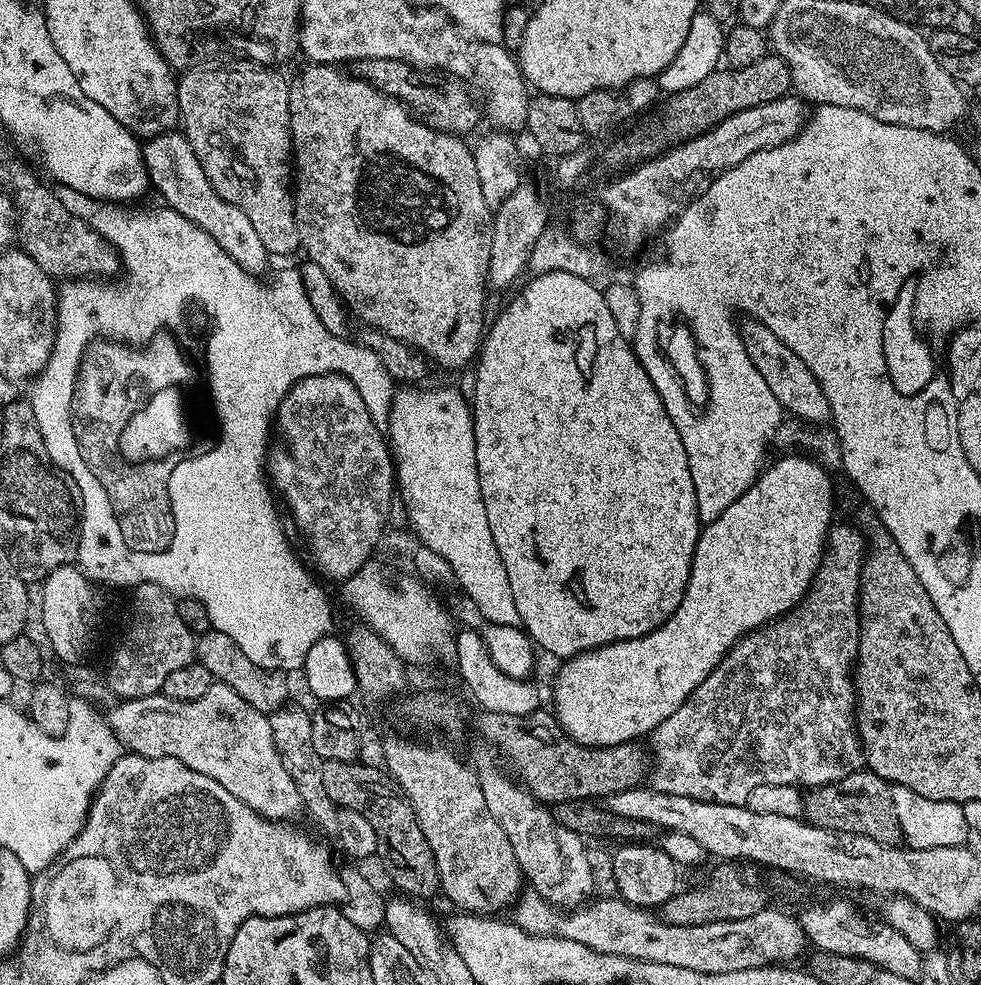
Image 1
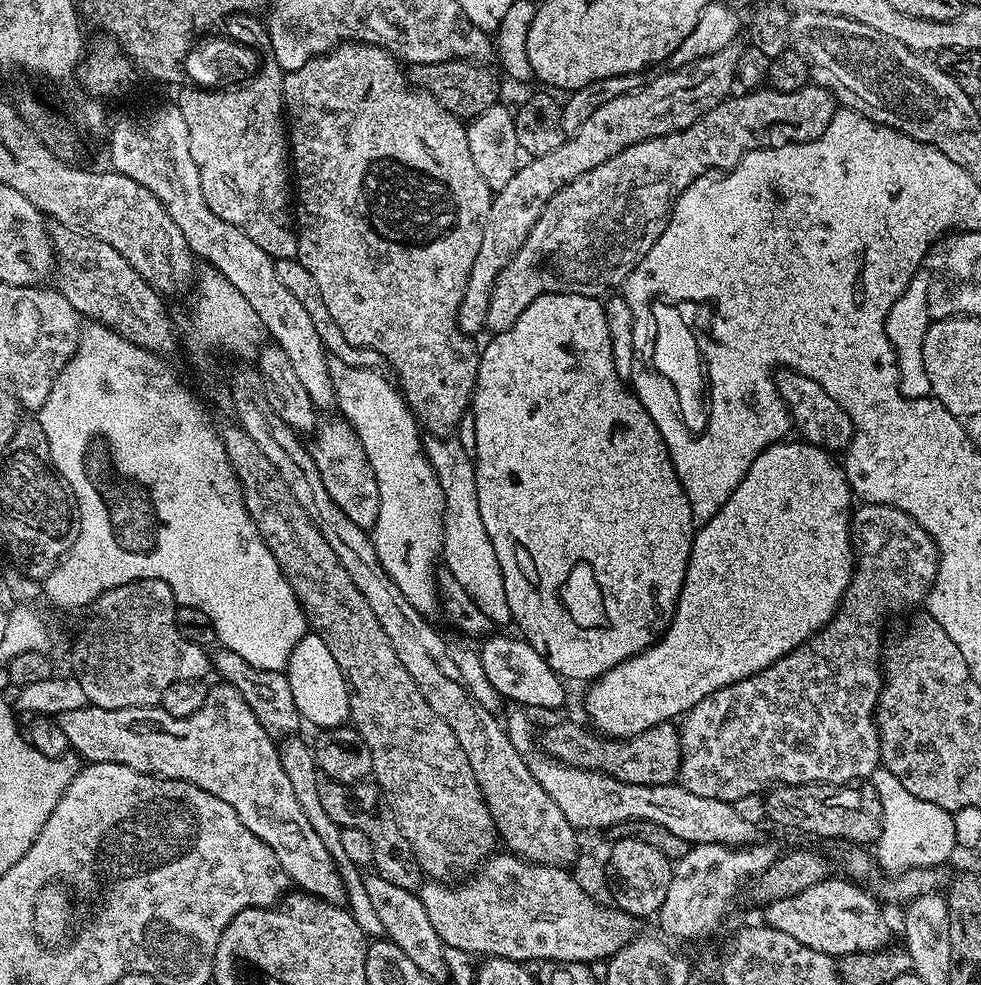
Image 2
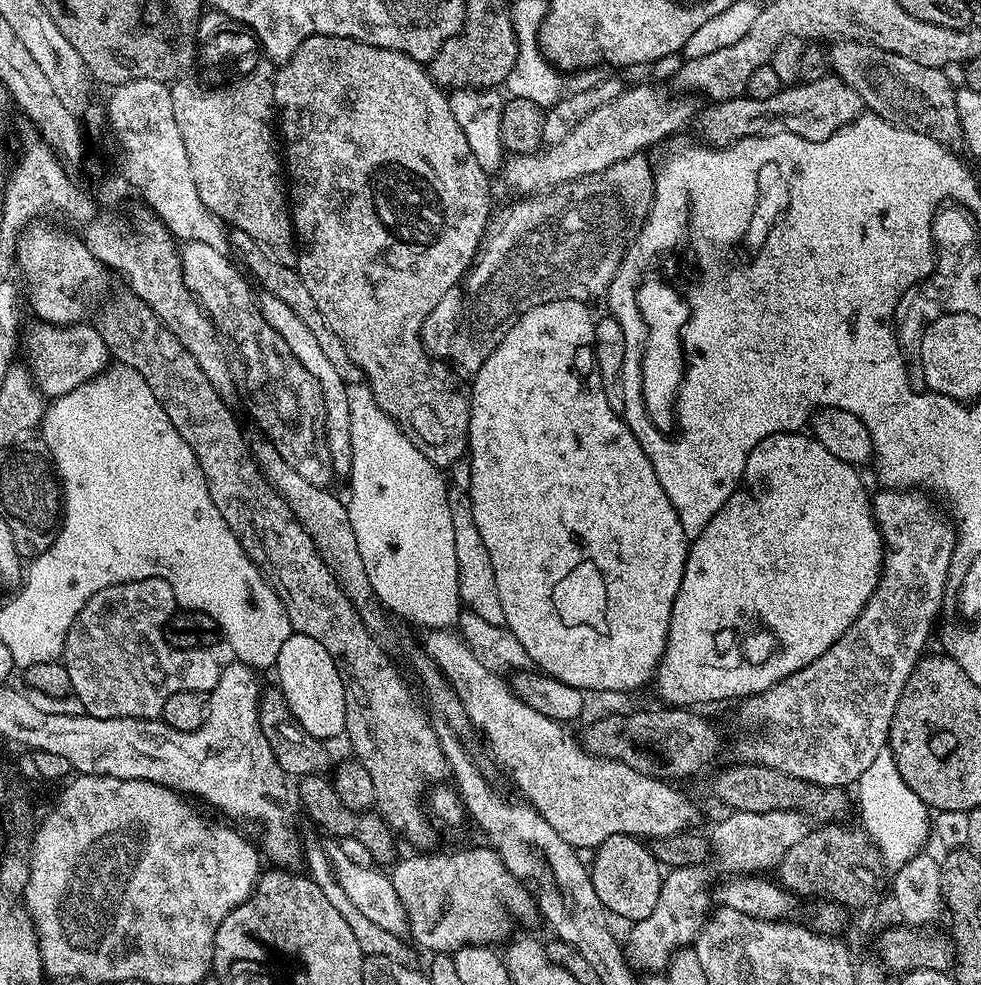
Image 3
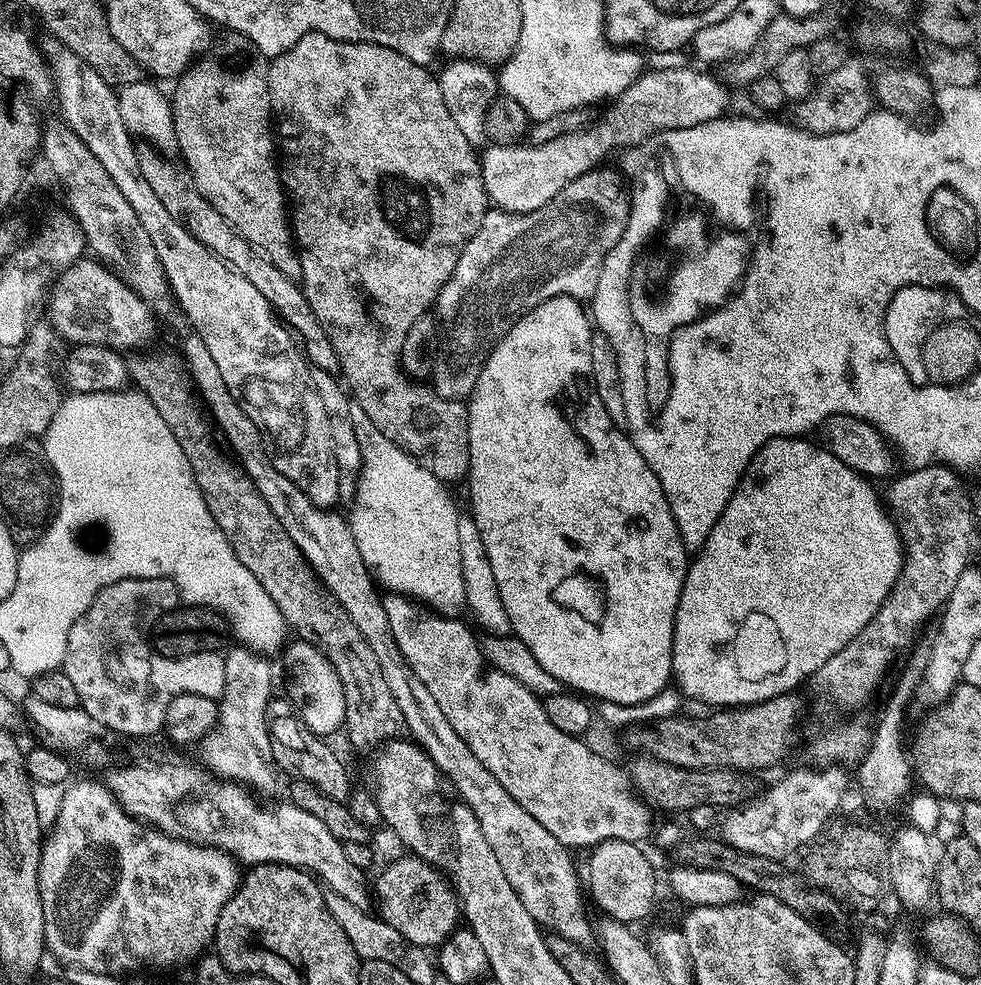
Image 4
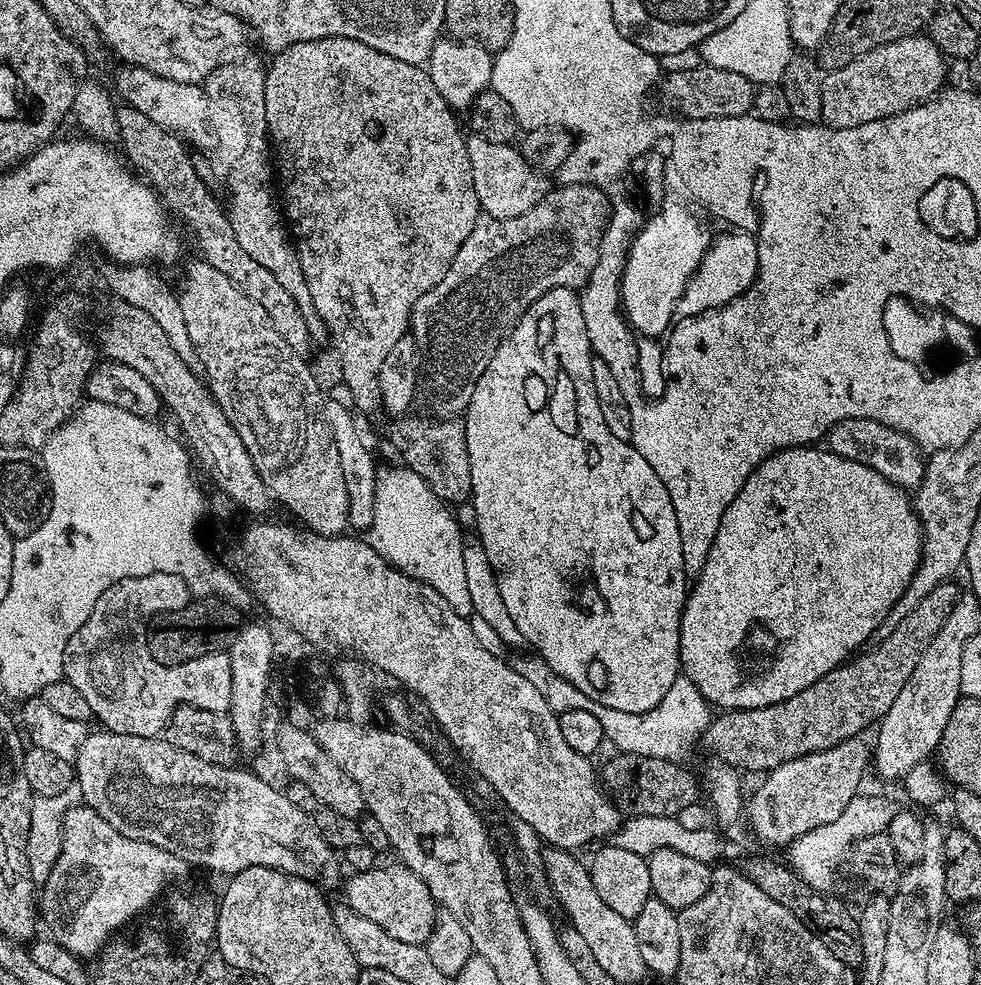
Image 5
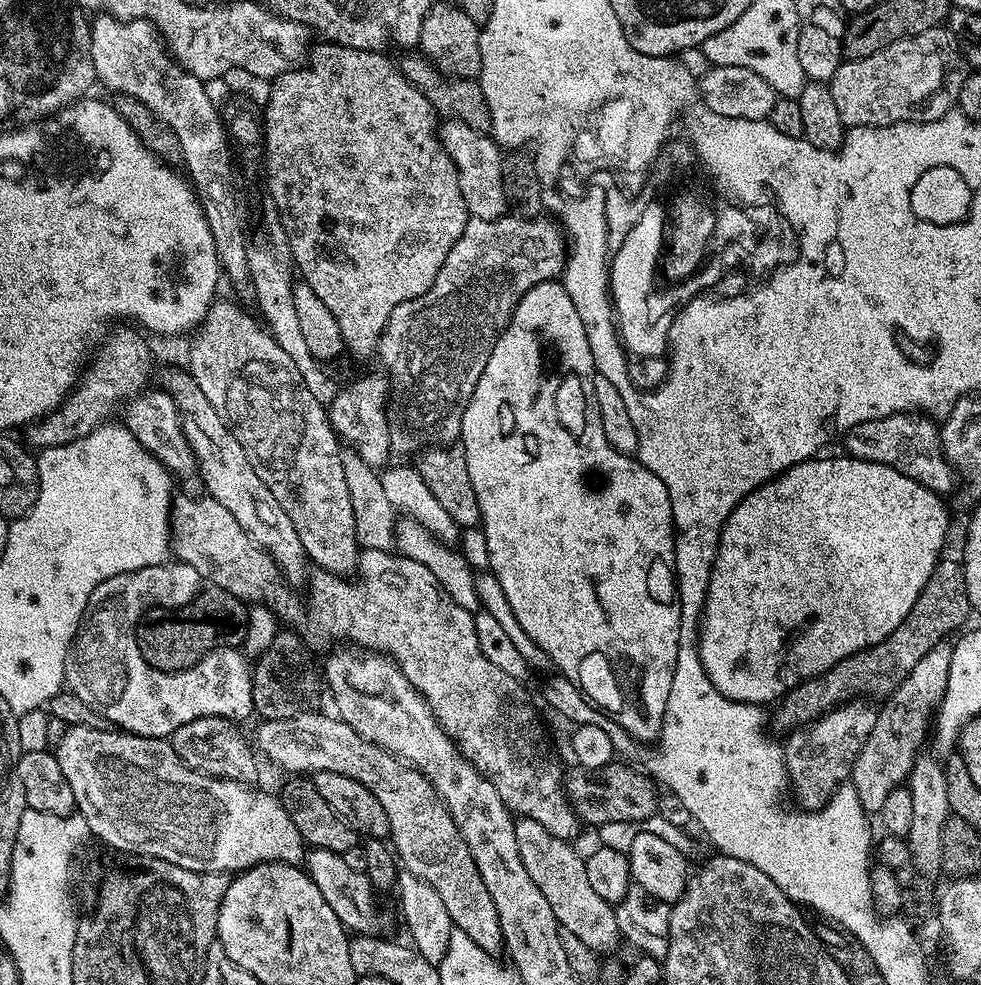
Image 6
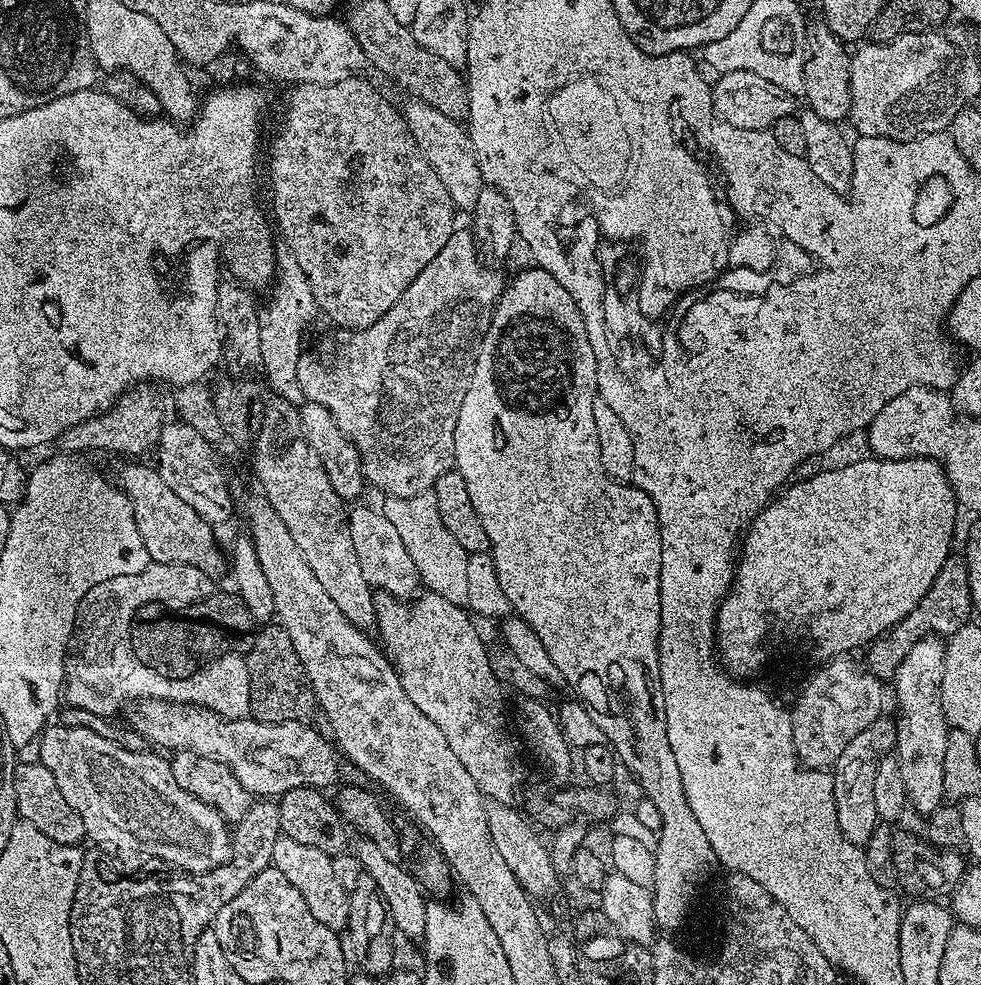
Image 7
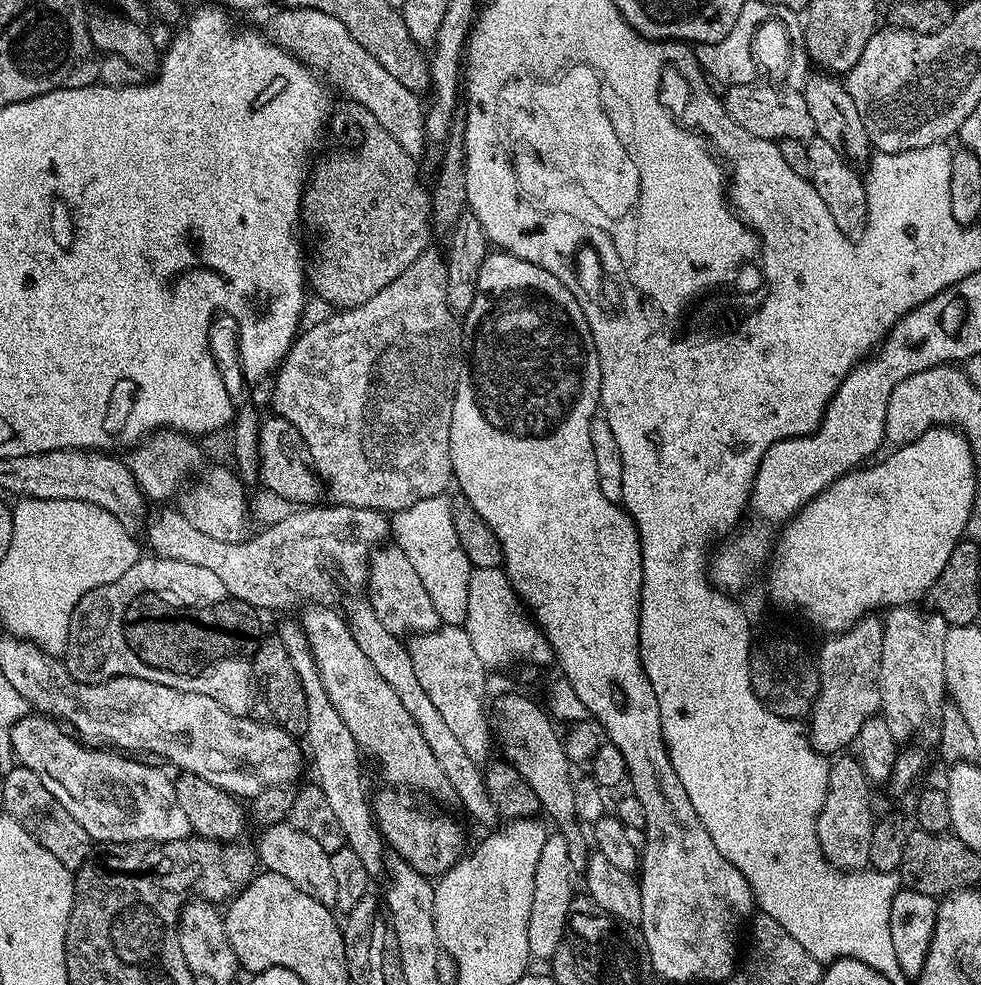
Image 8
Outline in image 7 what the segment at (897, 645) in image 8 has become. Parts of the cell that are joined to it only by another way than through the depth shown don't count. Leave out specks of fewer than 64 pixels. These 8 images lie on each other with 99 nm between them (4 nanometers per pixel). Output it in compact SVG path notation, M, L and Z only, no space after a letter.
M938 636L922 638L902 658L894 677L896 692L900 695L900 716L898 715L898 733L894 755L902 766L902 779L906 781L906 790L911 807L927 818L939 810L945 803L946 786L946 738L950 731L948 719L942 710L942 674L946 670L945 641Z

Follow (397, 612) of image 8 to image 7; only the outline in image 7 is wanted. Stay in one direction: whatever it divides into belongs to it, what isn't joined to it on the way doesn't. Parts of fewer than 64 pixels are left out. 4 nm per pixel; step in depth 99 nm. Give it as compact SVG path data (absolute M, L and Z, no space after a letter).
M360 504L356 509L347 513L350 538L354 538L354 550L358 554L358 562L362 566L362 574L366 574L366 582L373 589L389 596L412 598L417 595L422 581L418 566L414 566L414 558L410 558L410 550L402 542L398 529L386 518L379 507L367 508Z

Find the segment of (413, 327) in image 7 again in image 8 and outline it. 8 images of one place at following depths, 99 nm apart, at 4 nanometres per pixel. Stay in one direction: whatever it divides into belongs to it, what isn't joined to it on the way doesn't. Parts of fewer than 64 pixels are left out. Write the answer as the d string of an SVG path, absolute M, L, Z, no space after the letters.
M429 250L422 253L419 258L412 263L402 274L398 274L398 278L394 278L394 282L390 282L390 286L386 286L382 290L378 290L378 294L374 294L374 298L370 298L366 302L362 302L357 308L346 308L343 310L333 311L330 318L326 318L322 322L318 322L318 326L310 326L303 329L297 335L296 339L292 341L292 345L288 348L288 353L285 354L283 360L280 361L278 371L275 373L276 385L272 388L272 408L271 411L277 416L283 416L288 421L293 429L300 431L300 436L306 443L312 447L312 456L316 459L315 471L321 472L324 475L324 480L328 483L328 492L333 496L333 501L336 504L350 504L353 508L374 508L383 510L388 514L395 514L404 508L414 506L414 502L425 500L426 498L434 498L435 496L445 495L449 490L448 483L453 483L454 477L452 475L452 459L450 458L450 418L454 410L454 394L452 393L452 380L456 379L456 368L452 368L452 348L456 348L456 340L462 336L462 329L456 325L458 316L453 312L447 302L447 263L443 255L440 256L435 250Z

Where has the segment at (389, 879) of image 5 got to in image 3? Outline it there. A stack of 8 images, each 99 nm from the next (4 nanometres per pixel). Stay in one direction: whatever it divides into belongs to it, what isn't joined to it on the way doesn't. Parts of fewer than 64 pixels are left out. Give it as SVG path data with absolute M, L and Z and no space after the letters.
M483 847L449 856L412 854L416 856L395 861L396 869L390 872L392 885L406 910L411 939L420 948L451 954L467 944L495 945L500 936L500 904L516 920L537 919L533 893L513 878L492 847Z

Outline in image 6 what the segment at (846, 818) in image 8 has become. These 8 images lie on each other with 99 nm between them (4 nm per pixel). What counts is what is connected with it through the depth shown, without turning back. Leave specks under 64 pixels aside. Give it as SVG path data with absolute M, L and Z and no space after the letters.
M951 643L934 646L930 654L926 654L910 674L906 674L906 682L902 682L902 686L883 701L884 709L879 709L874 730L870 730L870 738L866 738L862 750L856 755L850 777L850 787L858 794L858 802L862 802L865 812L879 814L882 802L886 802L886 794L907 781L916 757L921 755L924 739L927 736L929 739L934 713L940 707L950 678L951 658Z

